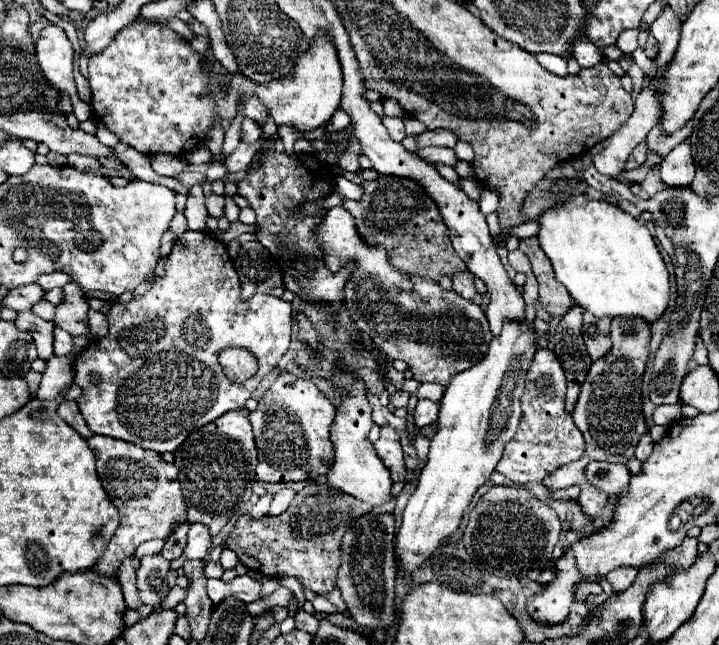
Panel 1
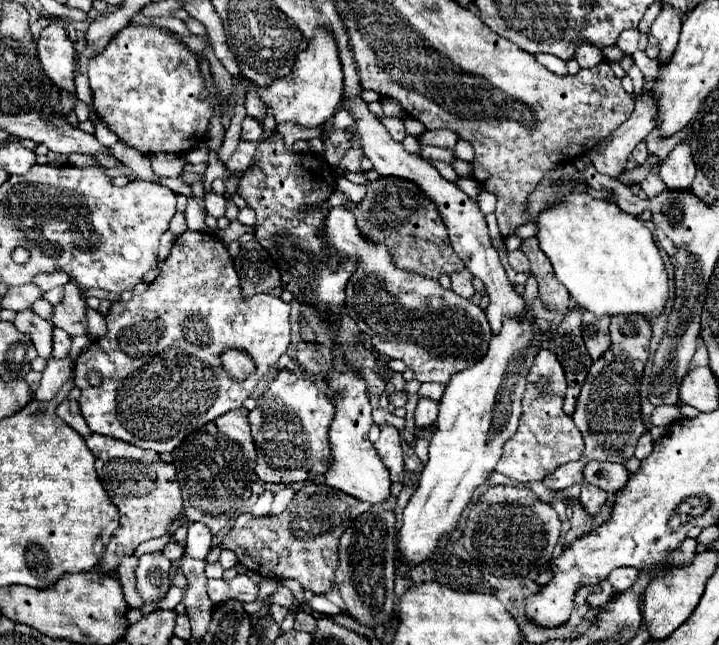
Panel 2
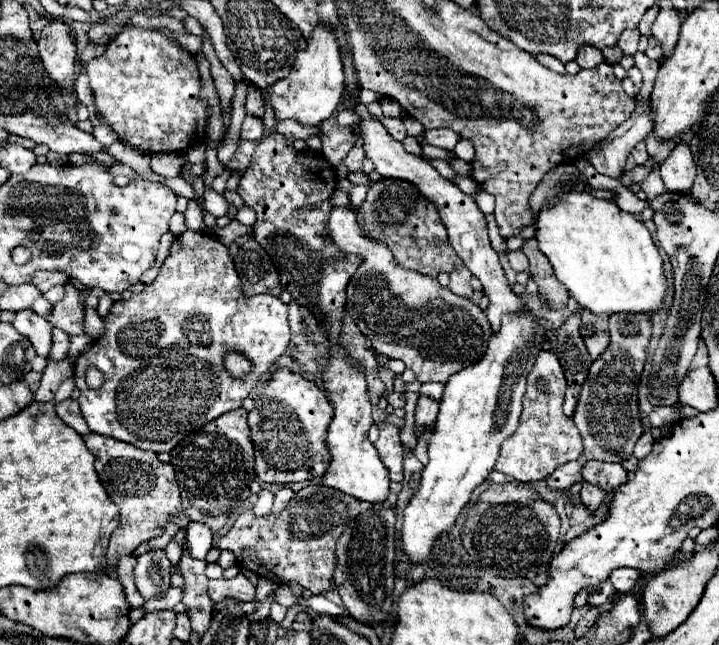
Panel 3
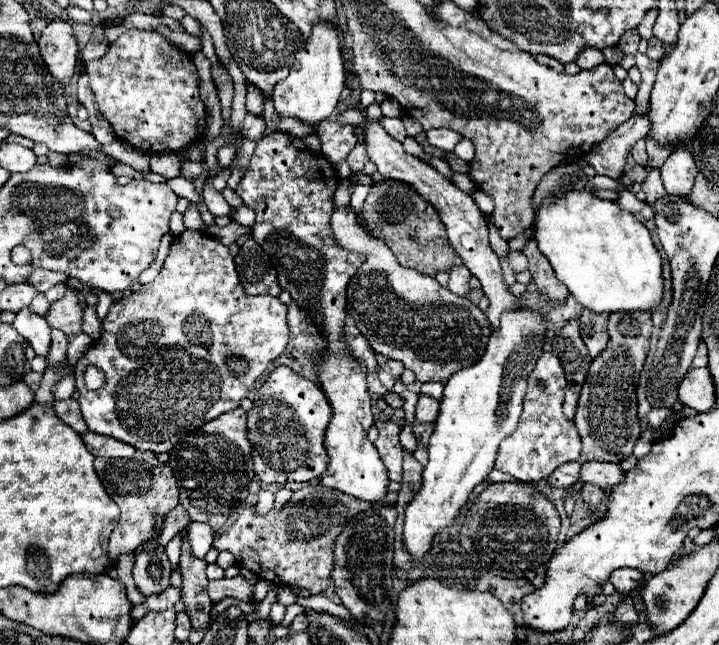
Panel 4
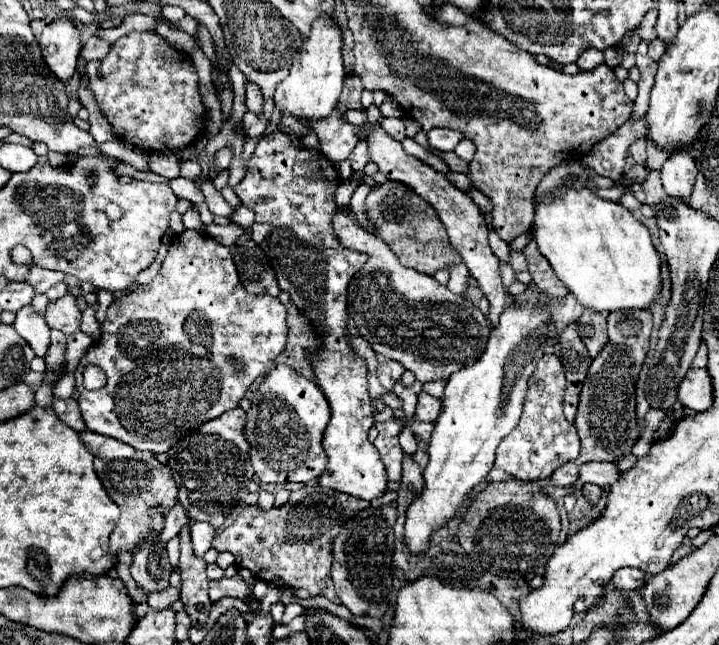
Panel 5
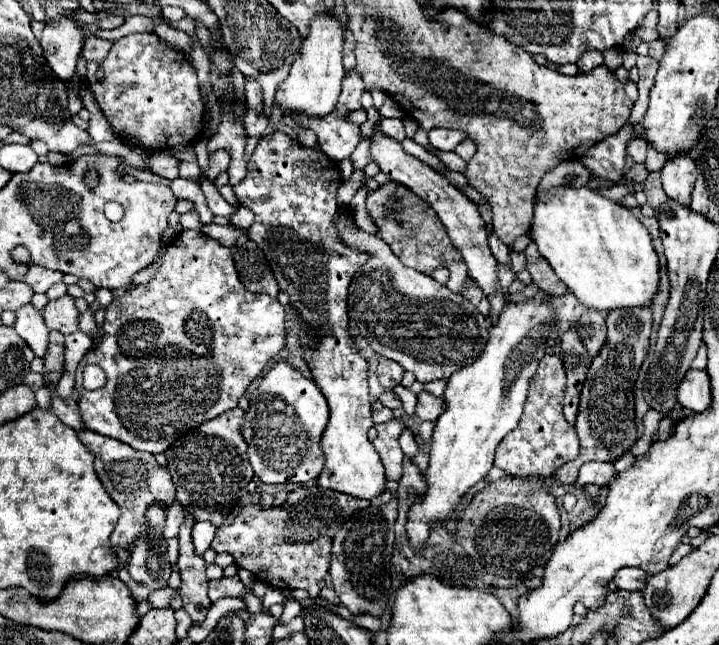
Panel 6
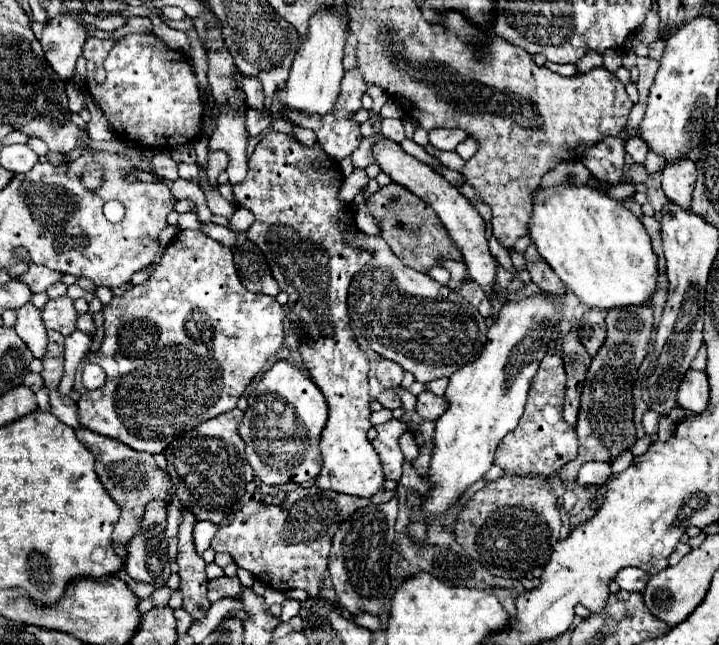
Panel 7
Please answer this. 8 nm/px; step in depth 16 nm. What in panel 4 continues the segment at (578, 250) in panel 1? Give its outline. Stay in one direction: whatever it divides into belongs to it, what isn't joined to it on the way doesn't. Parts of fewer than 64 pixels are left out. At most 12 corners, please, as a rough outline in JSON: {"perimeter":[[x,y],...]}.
{"perimeter":[[586,188],[536,208],[534,238],[600,314],[656,308],[648,228]]}

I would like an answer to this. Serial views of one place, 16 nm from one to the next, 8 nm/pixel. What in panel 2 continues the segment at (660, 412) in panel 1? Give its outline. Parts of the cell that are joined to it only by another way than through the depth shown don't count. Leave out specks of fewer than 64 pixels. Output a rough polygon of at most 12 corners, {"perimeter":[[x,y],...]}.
{"perimeter":[[678,404],[657,406],[650,416],[654,426],[680,419]]}

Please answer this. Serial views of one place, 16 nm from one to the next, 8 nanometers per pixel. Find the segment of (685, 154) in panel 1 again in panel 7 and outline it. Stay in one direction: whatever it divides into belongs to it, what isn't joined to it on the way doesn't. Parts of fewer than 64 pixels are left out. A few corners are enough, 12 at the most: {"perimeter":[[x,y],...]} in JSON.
{"perimeter":[[692,160],[662,170],[668,200],[690,210],[698,172]]}

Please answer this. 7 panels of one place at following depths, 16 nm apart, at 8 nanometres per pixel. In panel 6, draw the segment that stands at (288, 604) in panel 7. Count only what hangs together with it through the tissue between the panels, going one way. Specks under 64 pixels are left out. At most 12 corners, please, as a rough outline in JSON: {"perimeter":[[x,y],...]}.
{"perimeter":[[286,600],[280,622],[290,622],[300,614],[296,600]]}

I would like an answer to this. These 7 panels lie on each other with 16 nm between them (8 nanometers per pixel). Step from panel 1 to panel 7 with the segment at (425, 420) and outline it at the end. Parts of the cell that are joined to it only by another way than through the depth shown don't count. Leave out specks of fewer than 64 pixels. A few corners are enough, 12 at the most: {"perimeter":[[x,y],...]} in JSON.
{"perimeter":[[432,392],[418,394],[416,412],[422,420],[436,420],[448,400]]}

